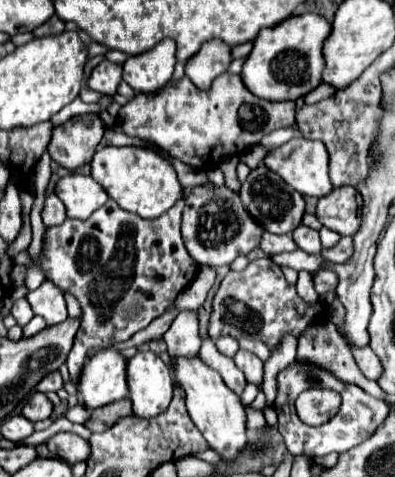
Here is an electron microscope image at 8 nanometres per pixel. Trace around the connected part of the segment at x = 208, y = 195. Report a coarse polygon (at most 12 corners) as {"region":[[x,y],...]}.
{"region":[[228,187],[186,191],[182,239],[194,261],[230,265],[262,227]]}

